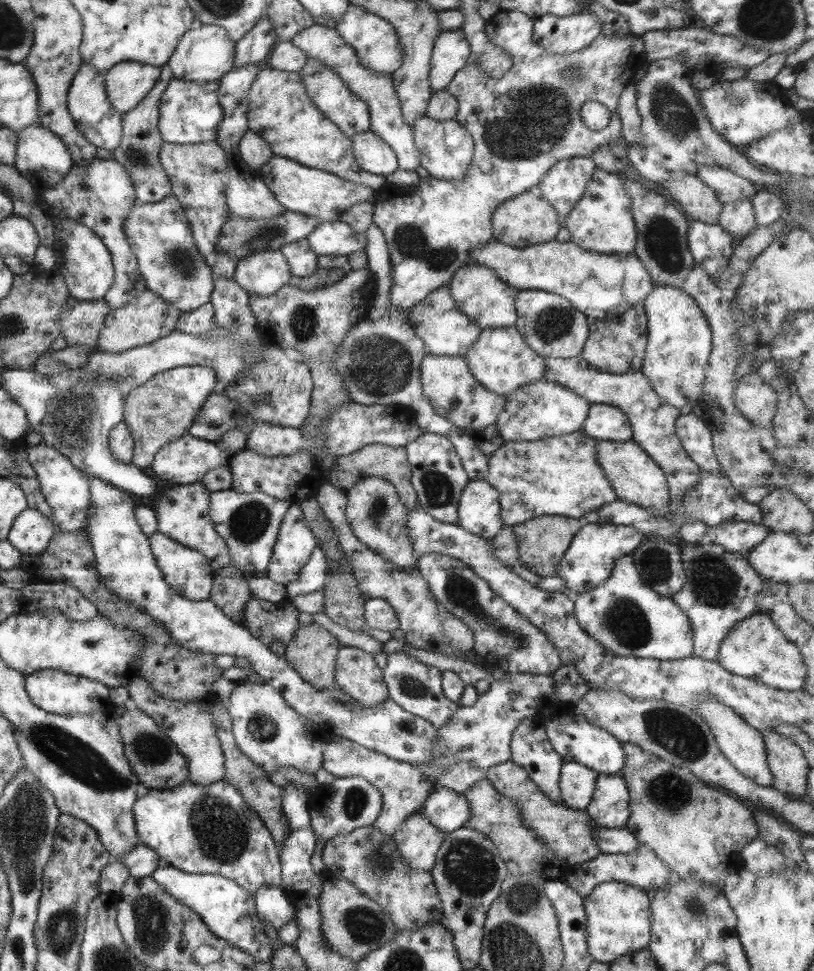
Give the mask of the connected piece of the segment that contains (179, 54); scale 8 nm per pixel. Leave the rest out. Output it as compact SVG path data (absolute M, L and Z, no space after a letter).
M214 24L195 25L182 36L167 65L176 79L194 83L219 81L233 69L235 46L225 28Z

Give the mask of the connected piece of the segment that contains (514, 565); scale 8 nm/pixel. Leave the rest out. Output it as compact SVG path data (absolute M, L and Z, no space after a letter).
M503 526L500 532L494 538L491 538L491 545L493 546L495 557L498 560L502 560L504 567L508 567L508 571L516 573L526 582L530 582L535 587L537 586L541 581L541 576L528 570L520 562L519 550L516 546L515 536L511 527Z

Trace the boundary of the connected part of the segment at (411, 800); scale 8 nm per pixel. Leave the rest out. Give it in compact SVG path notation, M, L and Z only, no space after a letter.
M334 734L326 743L322 768L331 772L335 778L364 778L368 787L376 788L382 793L382 811L378 814L373 826L374 829L386 836L393 836L405 820L420 812L426 798L430 794L434 794L434 790L437 788L437 785L424 779L424 775L418 767L407 762L398 762L385 754L364 748L360 744Z

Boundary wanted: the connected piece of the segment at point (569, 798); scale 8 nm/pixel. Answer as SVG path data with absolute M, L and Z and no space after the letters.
M565 762L559 781L560 794L564 806L570 809L585 810L596 787L598 773L581 766L577 762Z

